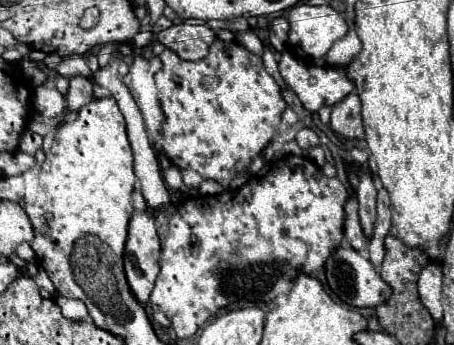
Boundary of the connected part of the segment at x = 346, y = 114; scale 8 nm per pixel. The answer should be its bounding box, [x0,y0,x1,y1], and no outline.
[331,92,363,138]

